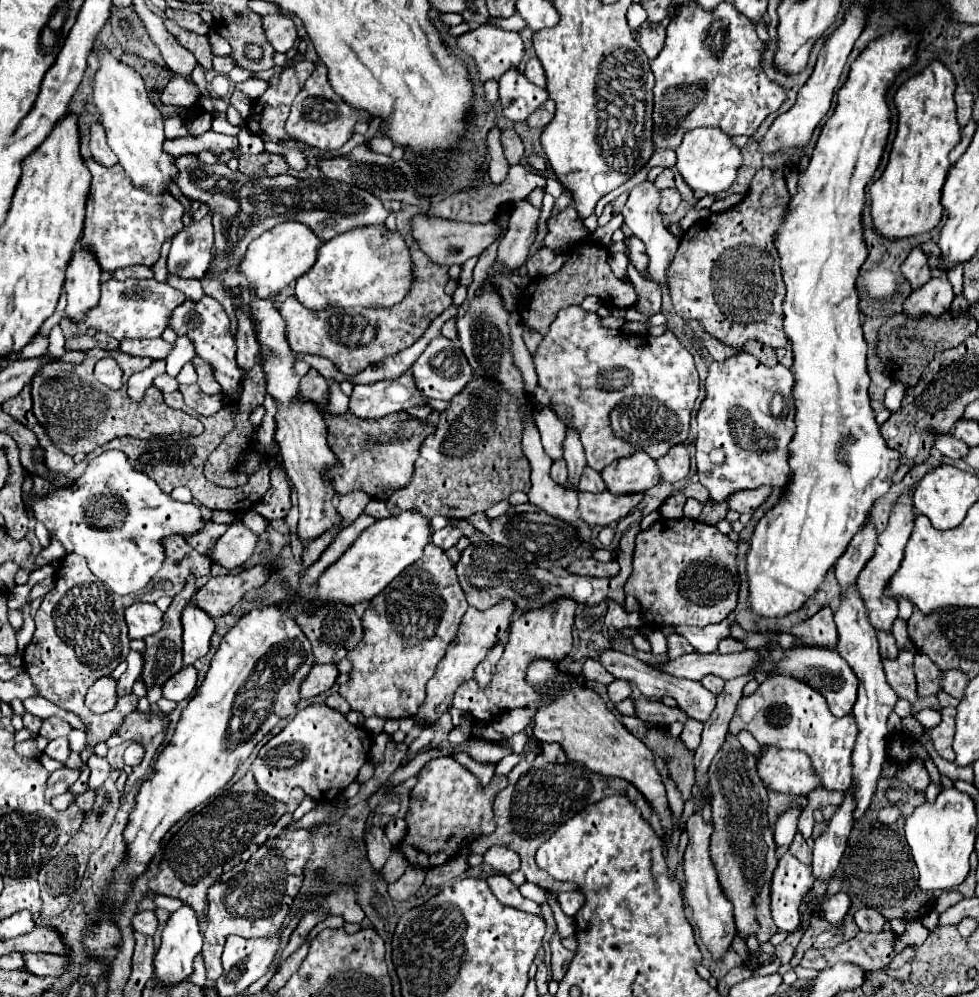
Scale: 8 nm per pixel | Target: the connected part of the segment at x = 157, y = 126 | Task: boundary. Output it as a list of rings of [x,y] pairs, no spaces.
[[[106,47],[98,49],[98,63],[100,67],[92,81],[92,97],[94,105],[100,109],[100,123],[106,129],[108,145],[136,187],[144,187],[152,195],[168,193],[166,183],[170,183],[172,175],[178,171],[174,167],[176,157],[164,153],[162,149],[166,141],[162,115],[148,99],[142,77],[132,67],[116,59]]]

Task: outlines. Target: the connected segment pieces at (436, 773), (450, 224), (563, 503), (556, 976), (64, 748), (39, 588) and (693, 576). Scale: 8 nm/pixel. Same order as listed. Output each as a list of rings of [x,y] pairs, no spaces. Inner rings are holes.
[[[452,757],[432,759],[418,773],[418,783],[410,791],[410,807],[406,811],[406,837],[398,849],[410,865],[432,869],[448,863],[472,839],[490,835],[496,829],[492,801],[506,787],[506,777],[494,775],[484,787],[466,767]]]
[[[418,215],[412,219],[410,225],[414,231],[414,239],[422,247],[422,251],[434,263],[442,263],[442,265],[462,265],[466,259],[480,255],[488,245],[492,245],[502,235],[502,227],[498,227],[498,223],[494,223],[494,221],[488,221],[484,225],[472,225],[472,223],[430,219],[426,215]]]
[[[522,403],[522,419],[526,419],[526,431],[522,433],[522,449],[524,449],[526,459],[530,461],[530,467],[532,467],[532,477],[530,477],[530,479],[532,479],[532,489],[530,489],[530,493],[528,493],[530,503],[536,505],[536,507],[542,509],[542,511],[546,511],[546,513],[550,513],[550,515],[554,515],[554,517],[566,521],[566,523],[572,523],[572,525],[578,529],[578,535],[580,535],[584,541],[588,541],[588,539],[590,539],[590,529],[588,529],[586,523],[582,523],[582,519],[580,519],[580,515],[578,515],[578,493],[576,493],[576,491],[568,491],[568,489],[560,487],[558,483],[554,483],[554,481],[550,479],[550,465],[552,465],[552,459],[546,455],[546,451],[544,451],[544,447],[542,447],[542,443],[540,443],[540,433],[538,433],[538,429],[536,429],[534,421],[530,419],[530,415],[526,415],[526,411],[530,411],[530,405],[528,405],[528,403]]]
[[[558,935],[552,937],[550,949],[552,949],[552,979],[560,981],[564,977],[566,967],[570,965],[570,959],[574,959],[574,951],[568,951],[566,947],[562,947]]]
[[[58,737],[54,741],[50,741],[50,747],[46,747],[44,751],[48,757],[56,759],[56,761],[66,761],[68,755],[70,755],[70,747],[68,747],[68,739],[66,737]]]
[[[48,577],[43,581],[39,582],[36,587],[33,587],[30,592],[30,602],[38,597],[42,597],[54,587],[54,577]]]
[[[660,517],[636,537],[632,575],[626,581],[626,595],[634,595],[642,605],[642,615],[650,627],[720,623],[736,609],[738,601],[738,545],[722,535],[714,525],[694,519]]]

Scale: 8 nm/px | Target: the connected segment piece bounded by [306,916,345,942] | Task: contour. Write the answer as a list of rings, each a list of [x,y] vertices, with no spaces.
[[[329,916],[324,921],[318,923],[318,925],[316,925],[316,927],[310,931],[306,938],[311,942],[312,939],[314,939],[314,937],[316,937],[316,935],[318,935],[318,933],[320,933],[325,928],[342,928],[344,926],[344,923],[344,920],[340,916]]]

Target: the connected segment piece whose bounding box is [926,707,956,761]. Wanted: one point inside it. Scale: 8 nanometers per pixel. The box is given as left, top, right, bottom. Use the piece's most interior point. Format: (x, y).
(942, 735)

